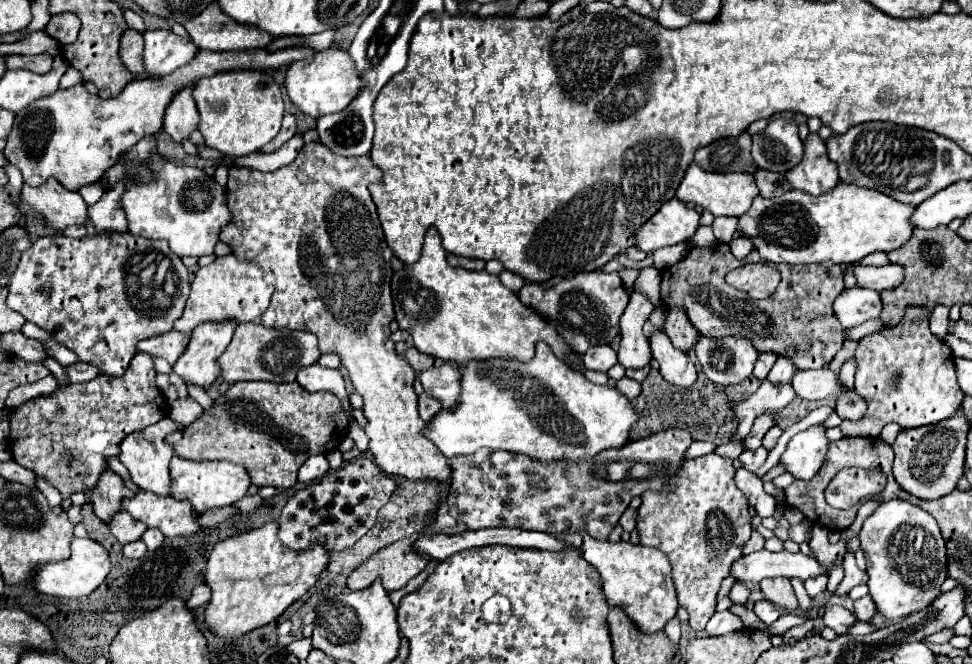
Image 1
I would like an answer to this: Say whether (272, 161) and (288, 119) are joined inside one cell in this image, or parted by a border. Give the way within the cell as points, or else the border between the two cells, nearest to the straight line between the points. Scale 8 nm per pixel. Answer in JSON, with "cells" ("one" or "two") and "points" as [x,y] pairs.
{"cells":"two","points":[[261,151],[264,153],[275,152],[285,142],[291,140],[296,133]]}

